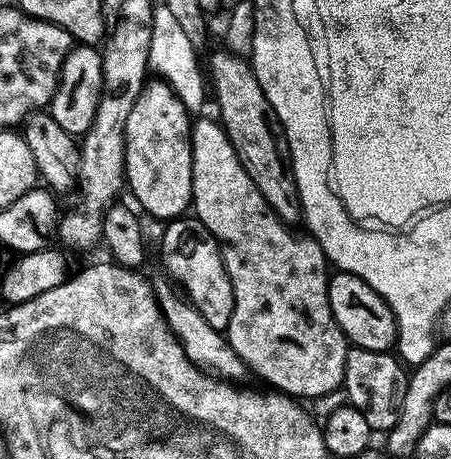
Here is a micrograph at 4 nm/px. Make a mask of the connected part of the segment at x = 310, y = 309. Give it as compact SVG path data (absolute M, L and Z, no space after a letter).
M201 117L198 121L196 118L192 122L189 131L191 159L193 160L193 204L191 209L203 223L203 227L207 227L207 231L211 231L211 235L217 240L217 244L221 246L221 258L225 264L227 275L231 279L231 287L235 295L235 307L231 311L231 323L227 330L229 346L233 348L235 355L239 355L242 366L248 372L250 369L255 376L262 377L269 385L274 385L277 388L274 390L280 391L290 398L325 397L328 393L335 392L336 389L338 392L342 388L345 379L345 360L351 346L345 340L339 323L335 323L335 315L331 315L331 303L329 302L331 266L325 260L323 251L316 239L309 236L308 232L305 231L296 233L293 227L282 221L280 215L269 206L267 199L263 199L263 195L259 195L259 187L255 187L255 183L251 183L251 175L247 175L247 171L243 171L243 163L239 163L239 155L235 155L235 147L231 147L231 139L227 139L224 129L221 128L220 120L210 117Z

